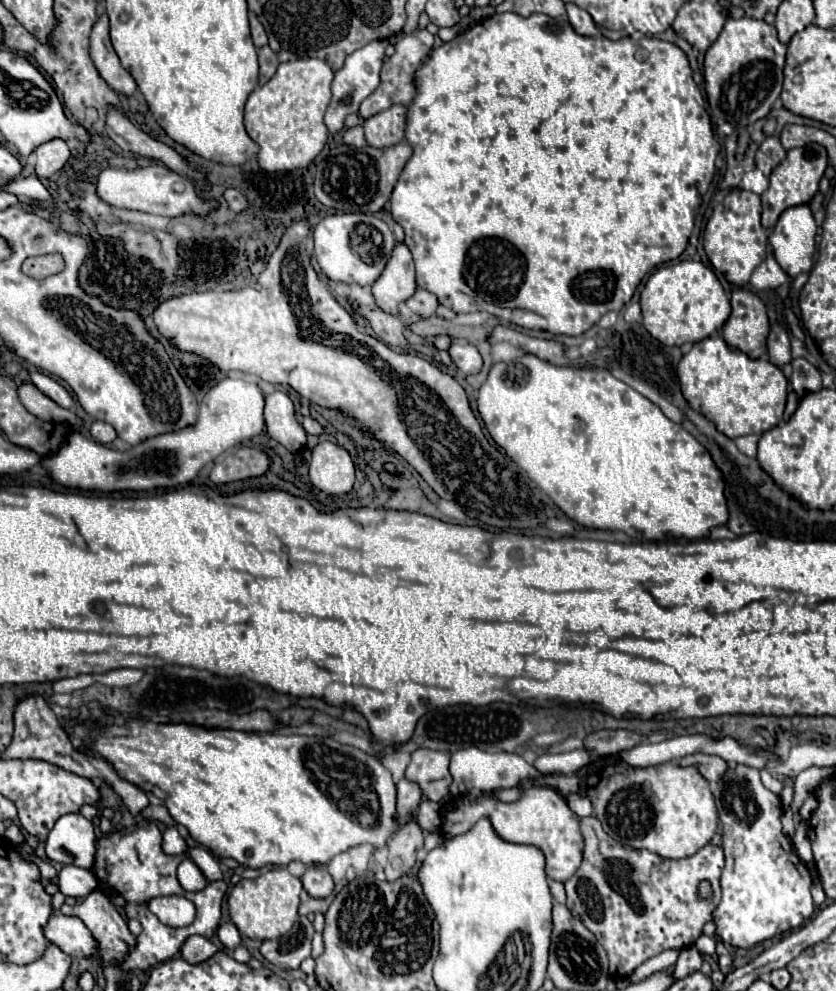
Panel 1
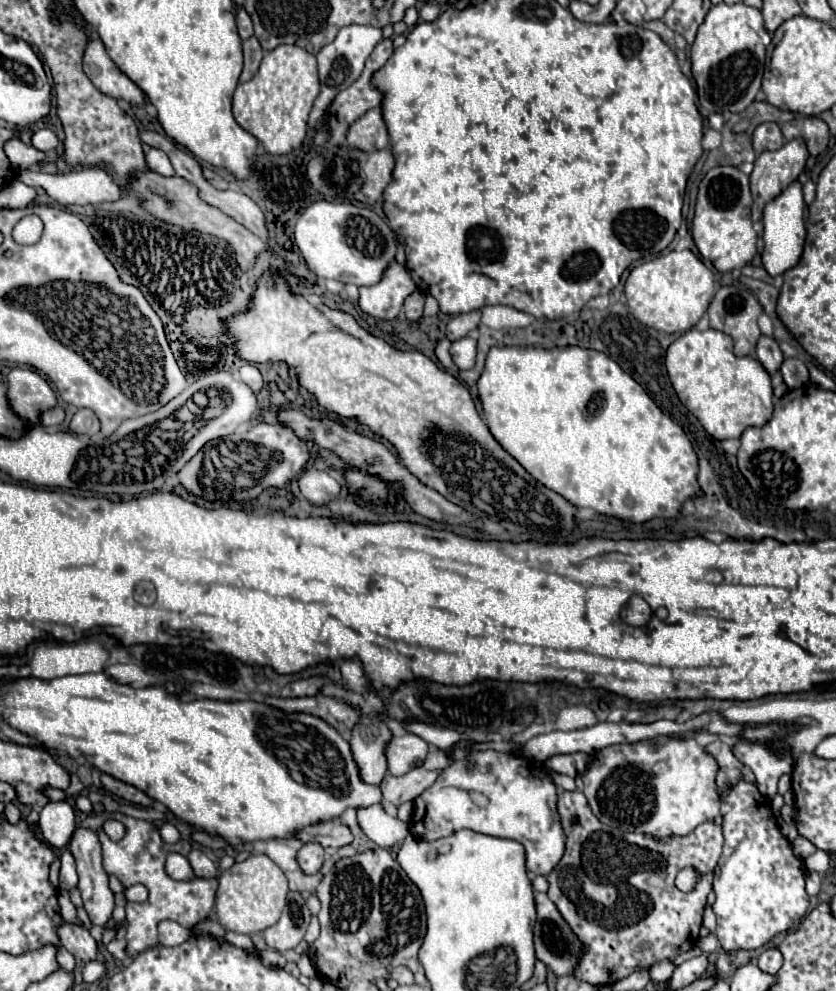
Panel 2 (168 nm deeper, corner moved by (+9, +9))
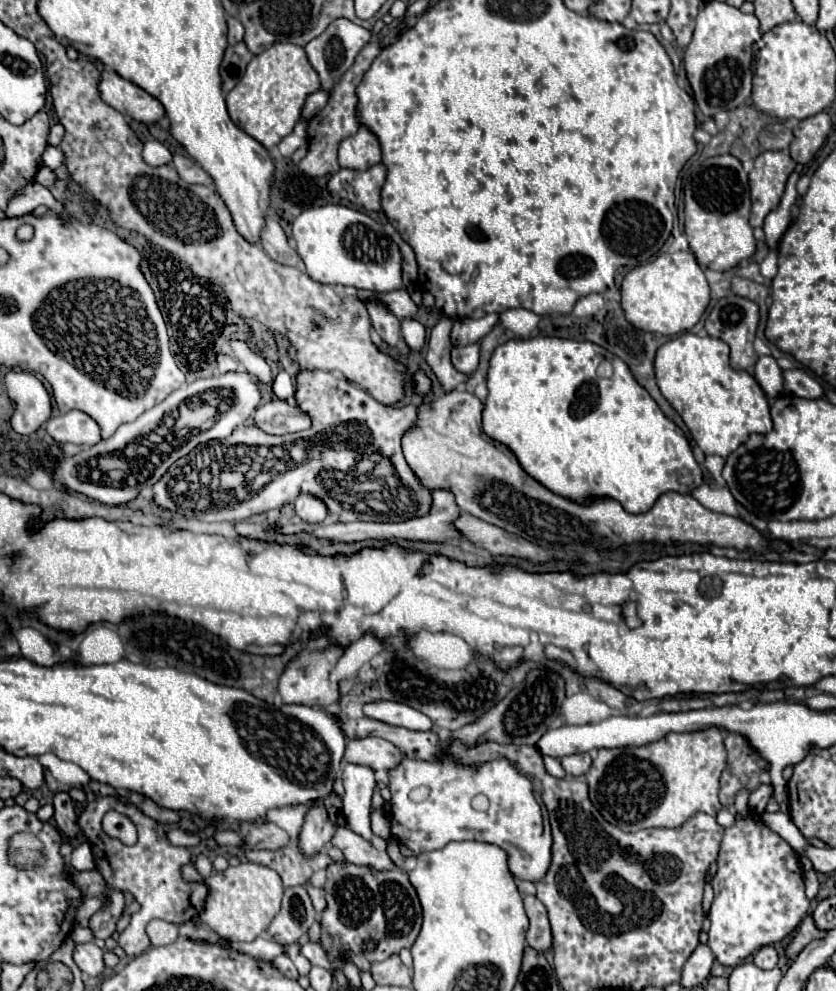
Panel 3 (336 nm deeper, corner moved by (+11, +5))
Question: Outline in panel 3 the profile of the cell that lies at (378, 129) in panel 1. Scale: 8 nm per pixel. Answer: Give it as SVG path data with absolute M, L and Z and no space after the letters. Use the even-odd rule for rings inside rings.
M361 125L355 135L341 141L337 159L339 159L339 167L365 171L381 161L379 141L367 127Z

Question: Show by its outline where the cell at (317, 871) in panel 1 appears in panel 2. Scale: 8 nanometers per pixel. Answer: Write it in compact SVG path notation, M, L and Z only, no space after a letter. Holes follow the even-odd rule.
M305 843L297 853L297 863L305 875L315 875L323 865L323 847L319 843Z

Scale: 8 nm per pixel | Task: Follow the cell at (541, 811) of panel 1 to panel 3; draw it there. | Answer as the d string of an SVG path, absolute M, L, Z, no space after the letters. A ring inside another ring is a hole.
M401 759L401 763L389 773L389 789L391 789L391 807L389 807L389 819L391 819L391 835L409 847L415 855L435 851L445 847L451 841L483 841L497 845L507 851L507 865L515 879L531 879L539 881L551 863L551 846L553 843L551 831L546 831L547 817L541 804L533 795L533 785L527 777L523 777L509 761L489 761L477 769L459 765L459 763L425 763L415 759ZM415 787L429 787L431 793L425 801L413 803L407 795ZM477 793L485 793L489 797L489 811L481 813L471 807L471 799Z

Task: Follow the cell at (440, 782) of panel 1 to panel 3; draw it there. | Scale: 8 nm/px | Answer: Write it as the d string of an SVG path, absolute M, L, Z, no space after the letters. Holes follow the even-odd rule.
M379 737L351 739L343 755L343 761L367 765L371 769L393 769L401 759L401 751L393 743Z

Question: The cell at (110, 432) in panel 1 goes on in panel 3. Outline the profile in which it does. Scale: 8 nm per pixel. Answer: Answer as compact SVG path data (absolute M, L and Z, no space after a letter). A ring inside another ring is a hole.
M69 411L47 421L47 433L57 443L75 443L75 445L97 445L101 441L99 425L83 411Z

